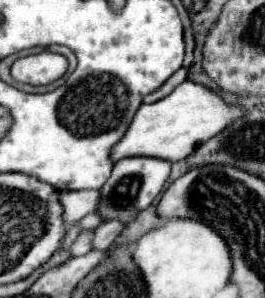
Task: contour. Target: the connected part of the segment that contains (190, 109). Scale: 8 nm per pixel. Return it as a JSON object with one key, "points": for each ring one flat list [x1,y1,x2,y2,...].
{"points":[[183,81,165,99,137,109,127,133,111,149,111,161,117,163,127,157,155,157,165,161,185,159,201,141,221,133,221,129,241,113,243,109,225,105,215,91,193,81]]}

